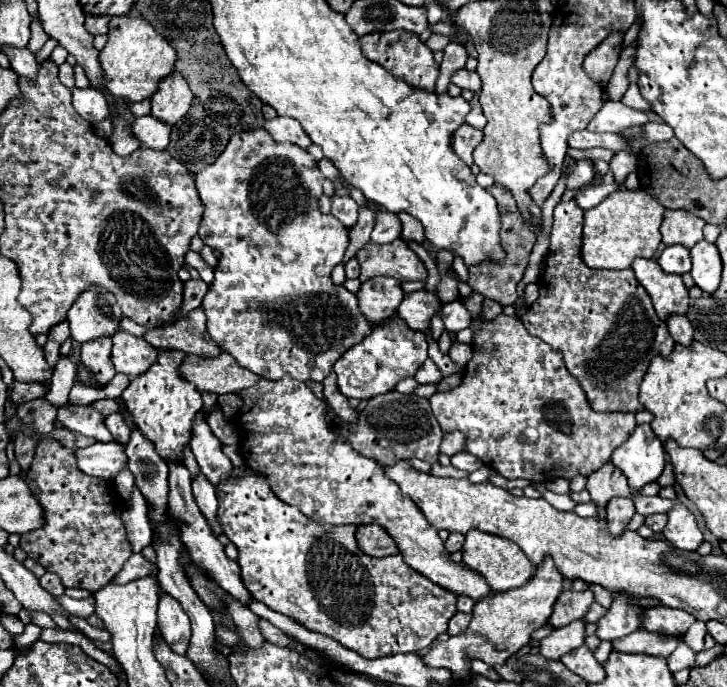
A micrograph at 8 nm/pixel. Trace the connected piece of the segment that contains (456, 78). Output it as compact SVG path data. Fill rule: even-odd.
M466 68L456 70L456 72L452 74L450 82L456 84L456 86L460 86L460 88L472 90L472 92L478 92L478 90L480 90L480 78L478 78L478 74L476 74L476 72L470 72L470 70L466 70Z

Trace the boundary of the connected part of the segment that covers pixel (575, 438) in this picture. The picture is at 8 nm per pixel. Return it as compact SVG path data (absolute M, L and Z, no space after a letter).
M472 292L460 298L466 310L472 314L470 330L474 332L472 360L466 364L462 384L448 392L436 392L430 398L432 412L442 432L460 430L466 436L464 448L476 456L484 466L496 470L504 478L526 478L530 482L548 482L554 478L570 480L576 474L588 476L610 460L614 448L628 440L636 428L634 414L608 412L598 414L590 410L580 384L568 374L562 354L554 352L544 340L528 334L520 318L500 314L494 320L482 316L484 296Z

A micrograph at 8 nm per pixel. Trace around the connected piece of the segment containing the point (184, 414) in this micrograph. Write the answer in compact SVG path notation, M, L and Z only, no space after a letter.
M158 350L158 358L154 366L148 368L138 378L132 378L128 388L122 392L122 400L126 402L130 414L134 416L134 424L142 430L142 434L154 442L156 452L164 460L178 458L182 460L182 448L190 442L192 418L200 408L200 392L192 382L180 376L180 366L184 362L184 352L162 352Z

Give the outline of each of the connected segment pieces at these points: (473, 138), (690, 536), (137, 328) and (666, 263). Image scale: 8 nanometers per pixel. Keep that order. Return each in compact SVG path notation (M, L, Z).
M464 122L454 130L450 146L460 160L464 160L468 166L472 166L472 152L478 142L482 142L482 130Z
M678 504L674 512L668 512L668 524L664 528L664 538L680 550L696 550L704 538L696 524L696 518L684 504Z
M124 316L120 322L120 328L123 331L129 332L135 336L142 337L149 328L135 323L130 318Z
M684 244L666 246L658 258L658 264L668 274L684 274L690 272L690 250Z

